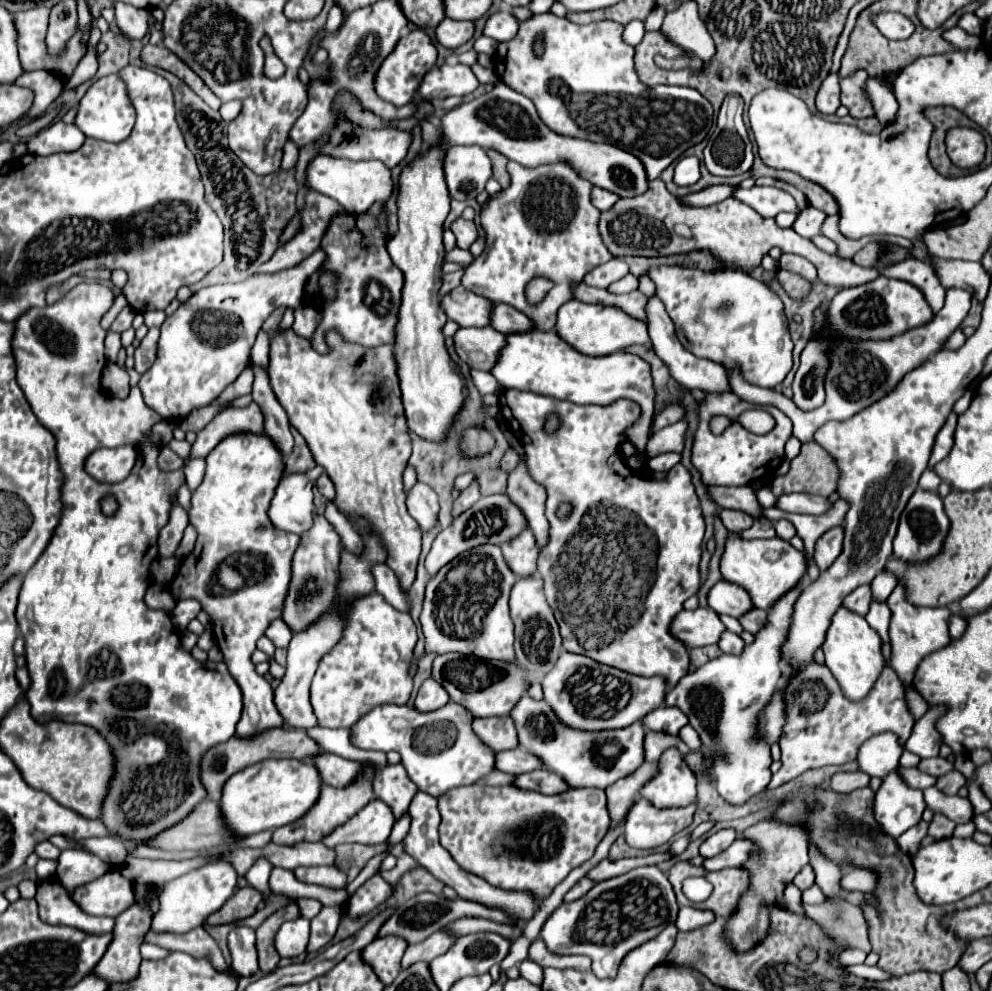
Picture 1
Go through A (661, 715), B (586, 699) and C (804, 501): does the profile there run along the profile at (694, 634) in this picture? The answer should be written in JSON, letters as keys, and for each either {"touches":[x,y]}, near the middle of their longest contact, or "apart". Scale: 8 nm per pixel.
{"A":"apart","B":"apart","C":"apart"}

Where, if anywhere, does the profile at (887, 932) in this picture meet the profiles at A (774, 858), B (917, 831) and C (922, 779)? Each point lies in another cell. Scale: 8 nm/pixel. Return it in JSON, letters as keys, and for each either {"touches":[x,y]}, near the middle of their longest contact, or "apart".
{"A":{"touches":[795,822]},"B":{"touches":[901,849]},"C":"apart"}

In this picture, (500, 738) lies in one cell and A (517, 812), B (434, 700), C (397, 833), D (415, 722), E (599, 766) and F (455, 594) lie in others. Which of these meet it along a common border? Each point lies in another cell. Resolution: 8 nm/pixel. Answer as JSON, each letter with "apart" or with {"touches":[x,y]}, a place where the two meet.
{"A":"apart","B":"apart","C":"apart","D":{"touches":[479,737]},"E":{"touches":[515,729]},"F":"apart"}

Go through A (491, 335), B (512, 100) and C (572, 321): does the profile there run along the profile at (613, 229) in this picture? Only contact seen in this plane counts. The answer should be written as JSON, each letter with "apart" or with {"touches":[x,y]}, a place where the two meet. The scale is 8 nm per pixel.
{"A":"apart","B":{"touches":[637,195]},"C":"apart"}

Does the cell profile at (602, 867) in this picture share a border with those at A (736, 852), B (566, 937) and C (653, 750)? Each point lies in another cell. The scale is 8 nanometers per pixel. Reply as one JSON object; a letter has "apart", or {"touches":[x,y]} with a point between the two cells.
{"A":"apart","B":{"touches":[627,871]},"C":"apart"}

